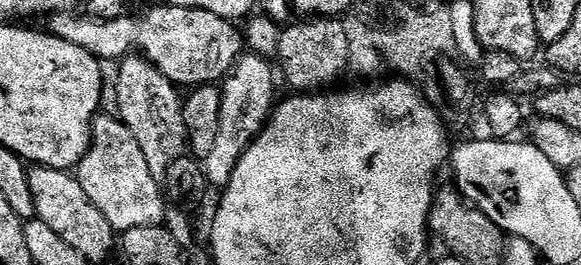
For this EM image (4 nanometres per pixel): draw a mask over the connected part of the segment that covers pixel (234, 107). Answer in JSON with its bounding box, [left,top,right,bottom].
[201,53,277,188]

